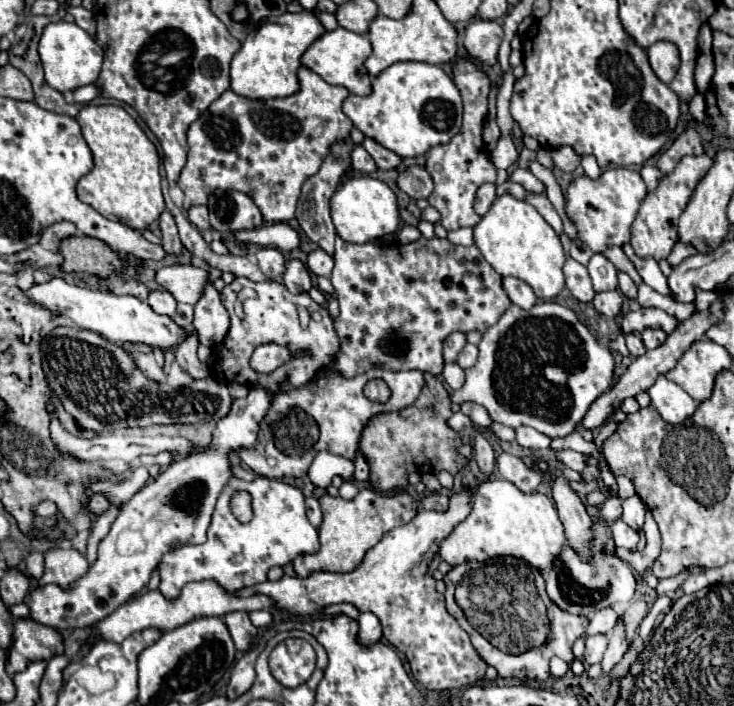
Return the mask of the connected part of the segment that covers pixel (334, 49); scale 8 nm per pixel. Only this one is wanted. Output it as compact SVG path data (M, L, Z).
M338 27L336 31L324 33L320 39L316 39L306 49L306 53L302 55L302 65L312 69L314 73L318 73L326 83L346 87L352 95L370 95L372 81L370 81L370 75L364 67L364 61L370 57L370 53L372 53L372 45L370 45L370 39L366 35L352 33L348 29Z

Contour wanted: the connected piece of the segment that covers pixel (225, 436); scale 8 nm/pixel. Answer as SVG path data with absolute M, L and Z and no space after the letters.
M262 387L250 389L244 399L234 399L228 415L216 423L208 447L174 461L158 479L144 485L124 505L110 533L100 541L96 563L90 565L82 579L72 583L70 591L62 591L58 585L46 585L30 593L30 617L60 631L90 627L136 597L148 585L164 553L184 543L204 543L216 499L232 477L230 453L256 447L260 421L266 417L272 399L274 393Z

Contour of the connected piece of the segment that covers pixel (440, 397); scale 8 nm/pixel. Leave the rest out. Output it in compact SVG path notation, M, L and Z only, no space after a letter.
M426 373L426 385L416 399L414 405L390 413L390 415L376 415L366 425L360 437L360 451L370 467L370 485L374 491L398 491L408 487L408 475L414 469L426 467L434 475L440 471L448 471L456 475L468 465L468 459L458 453L462 445L460 435L448 427L448 419L452 415L452 401L450 393L444 389L438 377Z

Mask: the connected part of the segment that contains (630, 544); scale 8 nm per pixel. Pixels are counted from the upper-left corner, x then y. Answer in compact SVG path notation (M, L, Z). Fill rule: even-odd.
M616 519L610 523L610 533L612 533L616 547L634 549L638 545L638 539L640 539L640 535L636 531L630 531L630 527L626 527L626 523L622 519Z

